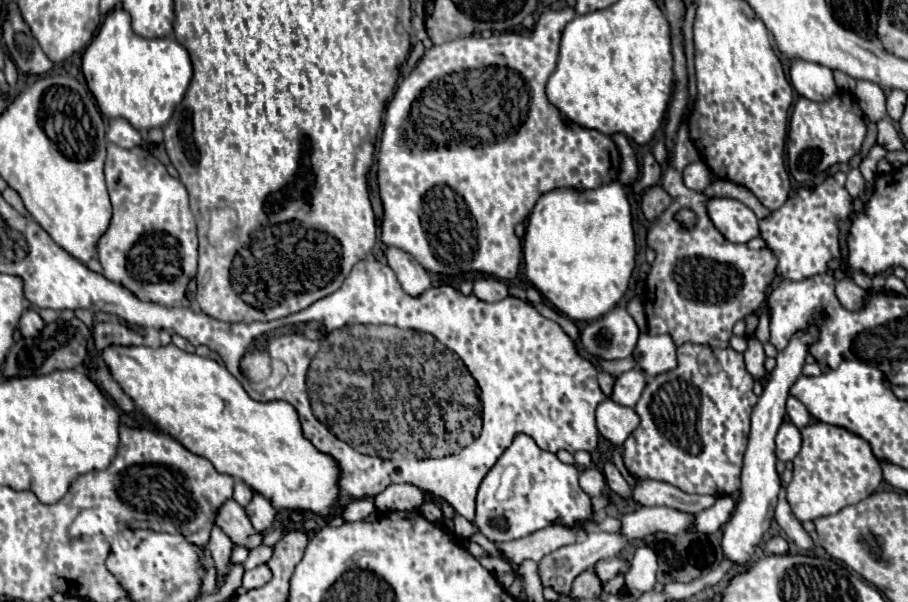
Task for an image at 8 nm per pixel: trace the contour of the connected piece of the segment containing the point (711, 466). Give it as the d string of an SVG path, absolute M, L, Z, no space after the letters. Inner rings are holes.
M684 344L678 348L678 366L658 374L644 388L634 406L640 416L638 428L624 442L624 464L638 478L668 482L688 494L732 494L740 488L740 468L750 432L750 412L758 402L752 390L754 378L744 366L742 354L732 348L708 348L702 344Z

